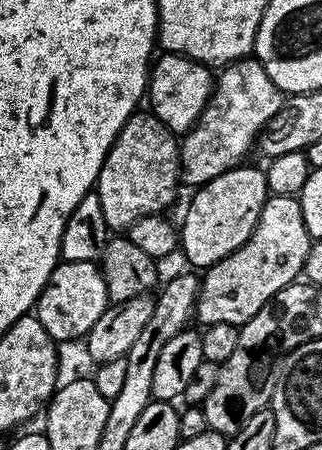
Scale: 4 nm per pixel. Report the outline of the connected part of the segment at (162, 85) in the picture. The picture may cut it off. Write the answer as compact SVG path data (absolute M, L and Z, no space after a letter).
M163 53L152 62L147 80L146 102L152 115L157 116L171 131L186 133L191 130L211 96L213 71L208 64L188 59L186 55Z

